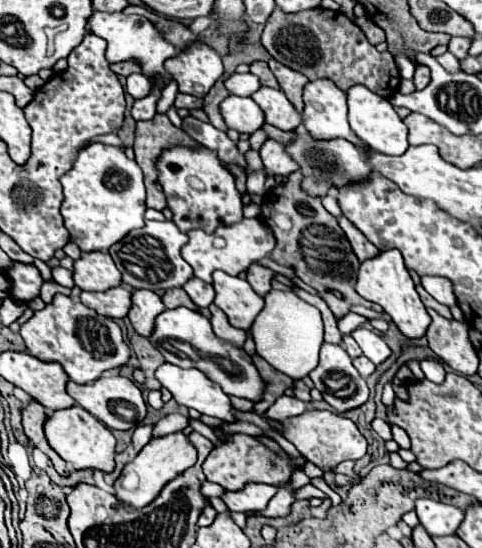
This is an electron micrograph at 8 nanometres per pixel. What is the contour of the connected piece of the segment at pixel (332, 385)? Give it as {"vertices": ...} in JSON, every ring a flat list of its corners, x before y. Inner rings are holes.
{"vertices":[[337,344,321,346,319,366,309,374,315,388,323,394,323,400,337,412,359,408,367,402,369,388,359,376,347,352]]}

